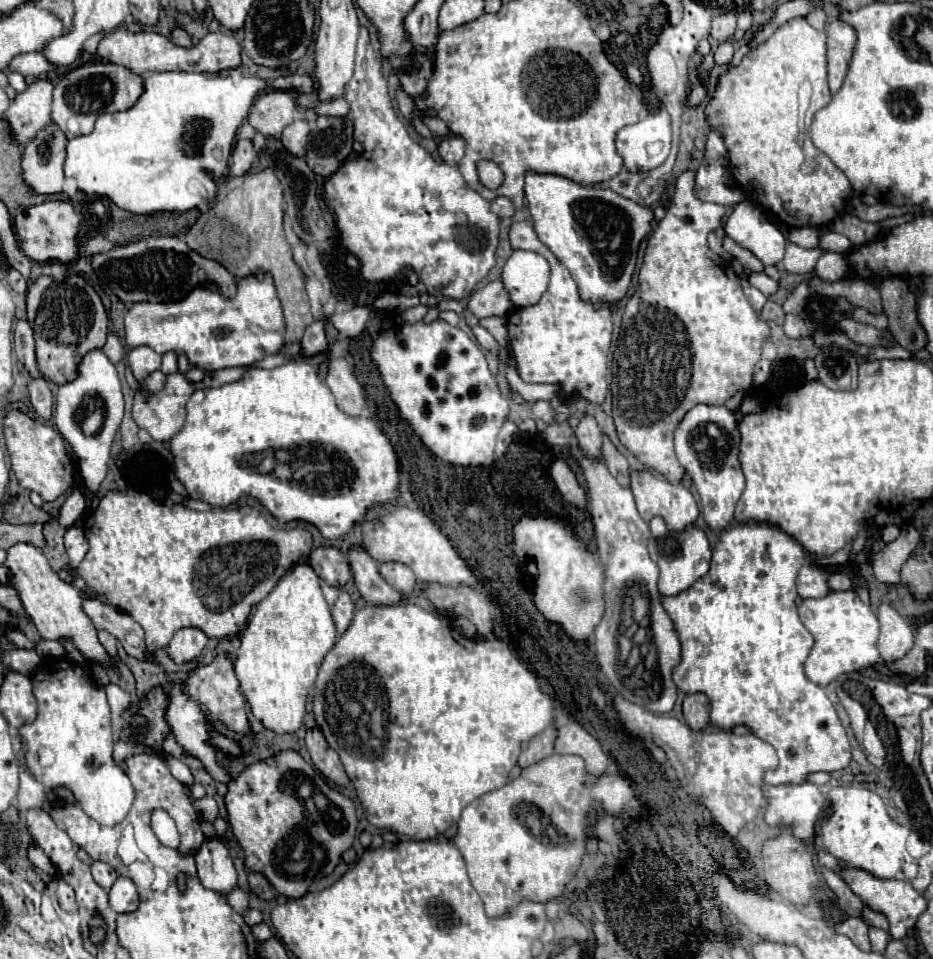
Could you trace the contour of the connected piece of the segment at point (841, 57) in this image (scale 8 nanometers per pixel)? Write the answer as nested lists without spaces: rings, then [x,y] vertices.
[[[835,18],[827,26],[827,70],[829,70],[829,88],[833,94],[841,88],[849,62],[857,44],[857,32],[851,24],[841,18]]]

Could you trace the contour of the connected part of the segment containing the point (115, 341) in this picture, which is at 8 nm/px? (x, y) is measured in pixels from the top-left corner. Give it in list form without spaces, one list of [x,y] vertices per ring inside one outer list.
[[[109,334],[109,338],[107,338],[107,344],[103,346],[103,352],[109,356],[109,360],[113,362],[113,364],[119,364],[123,358],[125,358],[125,346],[119,342],[119,338],[115,336],[115,334]]]

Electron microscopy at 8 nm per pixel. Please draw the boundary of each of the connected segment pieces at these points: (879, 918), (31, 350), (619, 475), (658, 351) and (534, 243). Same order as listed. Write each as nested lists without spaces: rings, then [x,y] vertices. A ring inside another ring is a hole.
[[[869,908],[863,910],[863,920],[869,924],[869,926],[875,926],[875,928],[881,928],[881,930],[887,930],[887,920],[883,914],[879,912],[873,912]]]
[[[19,320],[15,324],[15,354],[19,358],[19,362],[23,362],[23,366],[29,370],[31,376],[41,376],[41,372],[37,370],[37,362],[35,362],[35,342],[33,342],[33,330],[25,320]]]
[[[603,436],[603,460],[609,468],[609,472],[613,474],[613,478],[623,486],[623,488],[629,488],[629,462],[625,460],[623,454],[619,454],[615,450],[615,446],[611,444],[611,440],[607,436]]]
[[[683,172],[677,178],[675,194],[665,210],[665,218],[647,240],[645,260],[639,270],[641,284],[625,306],[621,346],[613,354],[611,392],[613,420],[619,440],[641,464],[663,474],[671,484],[679,484],[685,476],[685,468],[681,468],[673,448],[673,432],[677,424],[697,404],[725,406],[735,412],[753,384],[753,368],[761,358],[761,348],[765,340],[771,338],[769,324],[761,320],[759,312],[753,310],[743,296],[733,268],[717,262],[709,252],[707,236],[721,226],[723,218],[725,206],[699,200],[695,196],[695,174]]]
[[[513,222],[509,230],[511,248],[535,250],[551,264],[551,282],[535,306],[513,310],[507,316],[509,354],[517,362],[523,382],[555,384],[561,398],[583,398],[595,406],[603,404],[607,394],[607,350],[613,330],[613,308],[605,302],[593,306],[581,300],[577,282],[557,256],[537,238],[533,224]]]

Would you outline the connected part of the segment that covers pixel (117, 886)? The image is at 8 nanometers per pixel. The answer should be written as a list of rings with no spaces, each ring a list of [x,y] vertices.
[[[119,876],[115,884],[109,890],[109,906],[123,914],[123,912],[135,912],[139,908],[139,892],[131,878]]]

